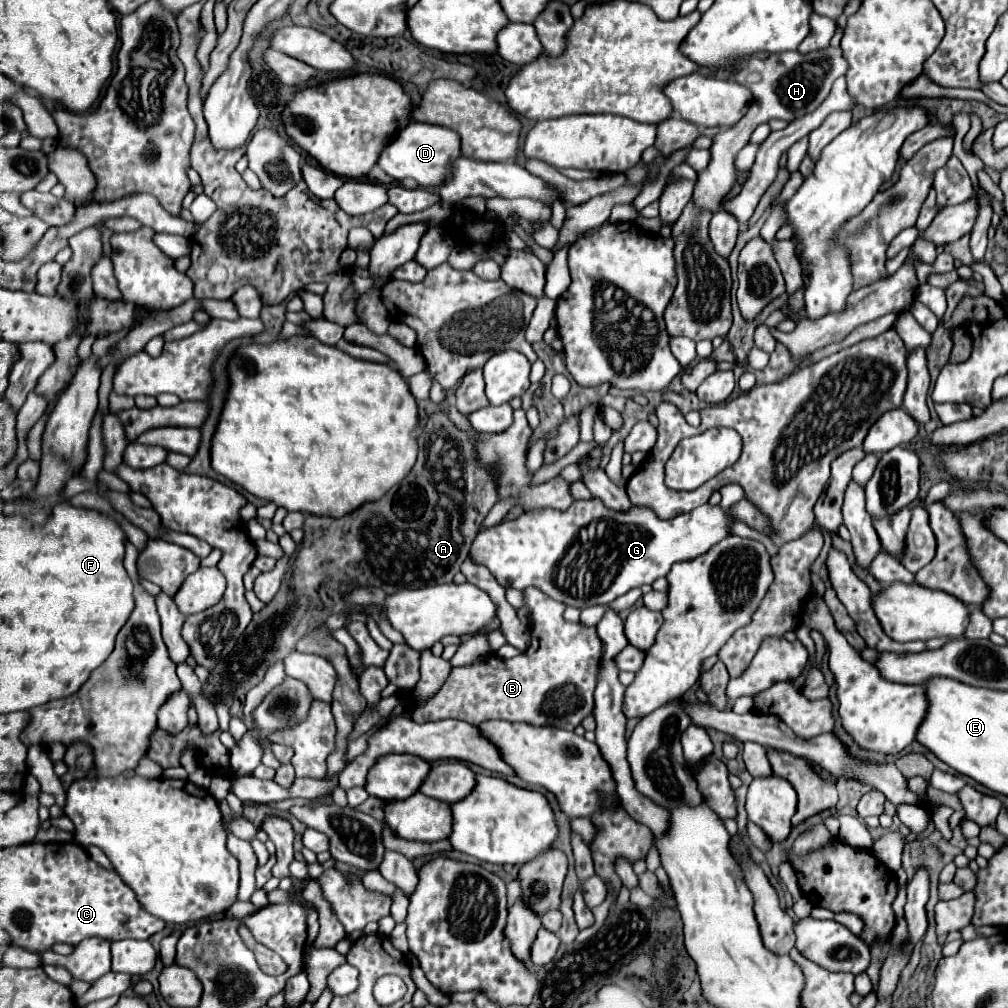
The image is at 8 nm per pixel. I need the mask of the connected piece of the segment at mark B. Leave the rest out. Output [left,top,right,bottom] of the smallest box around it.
[412,587,602,731]

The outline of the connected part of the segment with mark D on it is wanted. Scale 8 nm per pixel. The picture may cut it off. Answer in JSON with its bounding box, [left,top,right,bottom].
[378,121,460,187]

